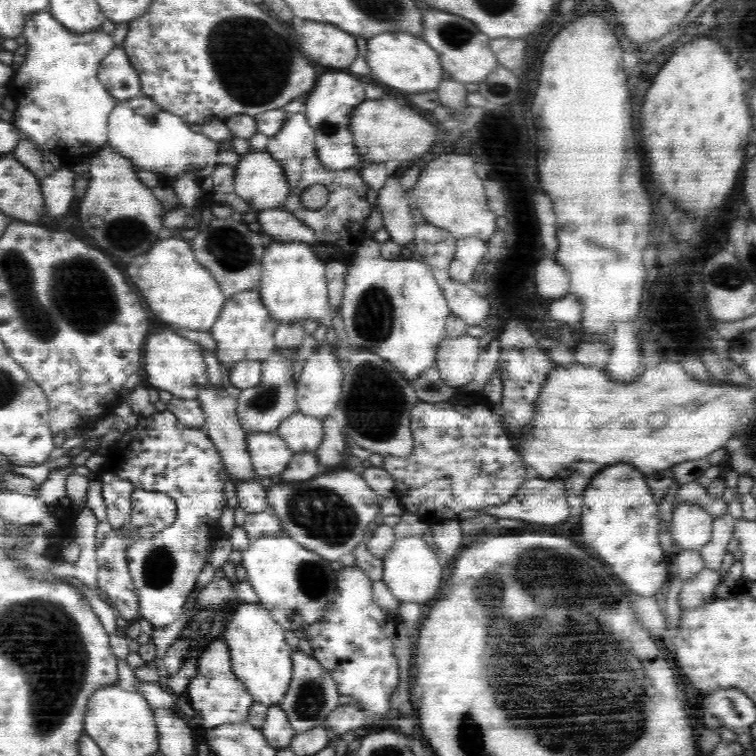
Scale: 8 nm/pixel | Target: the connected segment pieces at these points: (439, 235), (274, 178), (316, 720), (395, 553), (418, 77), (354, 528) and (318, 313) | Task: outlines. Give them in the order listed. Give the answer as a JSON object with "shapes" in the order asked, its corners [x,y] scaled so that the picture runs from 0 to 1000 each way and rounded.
{"shapes":[[[[567,294],[549,299],[549,331],[557,336],[561,347],[575,354],[594,354],[603,320],[595,306]]],[[[331,197],[311,220],[310,249],[333,279],[373,275],[382,243],[376,224],[351,198]]],[[[394,860],[386,862],[385,872],[388,878],[386,899],[368,933],[381,946],[390,970],[405,968],[415,962],[426,962],[430,958],[431,947],[450,933],[447,929],[450,917],[444,901],[413,866],[405,866]]],[[[534,709],[529,714],[524,713],[507,738],[504,767],[529,796],[573,798],[582,784],[579,780],[585,778],[582,772],[590,745],[579,730],[571,729],[566,713],[560,709]]],[[[503,44],[485,56],[485,83],[492,90],[492,101],[505,111],[526,116],[532,122],[569,122],[575,120],[591,102],[579,70],[560,49],[548,50],[542,44]]],[[[462,620],[421,626],[410,635],[360,639],[351,648],[351,660],[354,675],[372,690],[374,706],[434,743],[448,742],[487,714],[487,694],[508,664],[508,656],[492,648],[479,628]]],[[[362,316],[361,320],[351,328],[343,348],[345,349],[344,394],[360,418],[360,422],[366,429],[402,429],[405,423],[415,423],[421,429],[433,433],[439,431],[440,422],[438,419],[435,386],[433,382],[434,372],[430,366],[431,345],[423,343],[409,323],[394,319],[368,319]]]]}

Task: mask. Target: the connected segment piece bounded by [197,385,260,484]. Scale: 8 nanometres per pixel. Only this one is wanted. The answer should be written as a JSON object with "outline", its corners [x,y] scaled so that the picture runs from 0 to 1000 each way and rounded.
{"outline":[[[278,509],[270,511],[262,519],[261,528],[272,549],[269,566],[274,569],[278,582],[284,587],[288,599],[292,602],[298,620],[310,639],[312,640],[315,636],[325,634],[339,634],[341,636],[344,632],[336,622],[336,614],[331,610],[331,599],[328,599],[328,593],[325,591],[327,571],[320,567],[320,562],[317,562],[317,557],[315,556],[315,546],[312,546],[315,537],[313,528],[303,524],[298,515],[290,516],[290,513],[283,513]]]}

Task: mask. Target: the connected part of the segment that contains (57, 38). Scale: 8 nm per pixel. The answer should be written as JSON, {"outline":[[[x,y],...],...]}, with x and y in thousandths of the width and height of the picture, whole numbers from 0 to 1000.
{"outline":[[[65,13],[38,19],[33,24],[28,46],[34,50],[37,58],[34,78],[9,110],[12,126],[24,140],[17,148],[19,164],[54,198],[69,200],[85,213],[89,208],[124,204],[142,189],[143,156],[148,144],[157,136],[130,103],[132,82],[152,62],[148,46],[134,38],[111,45],[98,44],[75,28]]]}

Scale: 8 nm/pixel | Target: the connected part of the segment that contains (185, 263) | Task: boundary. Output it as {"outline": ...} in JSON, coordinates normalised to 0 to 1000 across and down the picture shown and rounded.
{"outline":[[[222,315],[222,317],[205,320],[198,331],[194,331],[190,336],[184,336],[169,349],[167,365],[180,378],[180,386],[196,406],[196,410],[204,418],[209,418],[212,423],[230,429],[235,434],[278,439],[300,398],[280,360],[259,344],[254,327],[241,315]]]}

